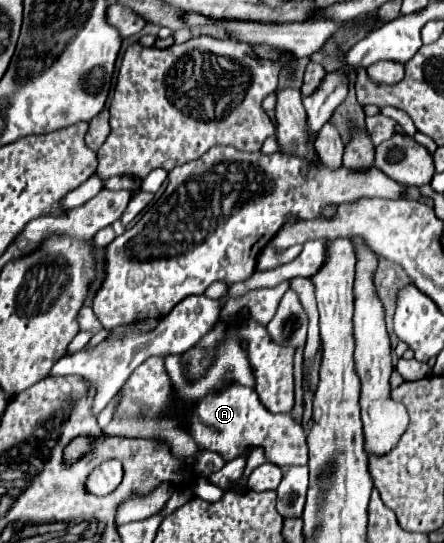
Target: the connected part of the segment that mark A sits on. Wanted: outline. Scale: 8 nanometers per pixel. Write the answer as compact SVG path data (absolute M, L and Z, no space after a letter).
M230 384L220 394L206 396L198 406L188 410L188 422L200 450L218 452L228 462L242 454L250 454L258 446L264 450L266 460L280 468L308 462L304 426L294 422L290 414L270 414L258 402L252 388Z

